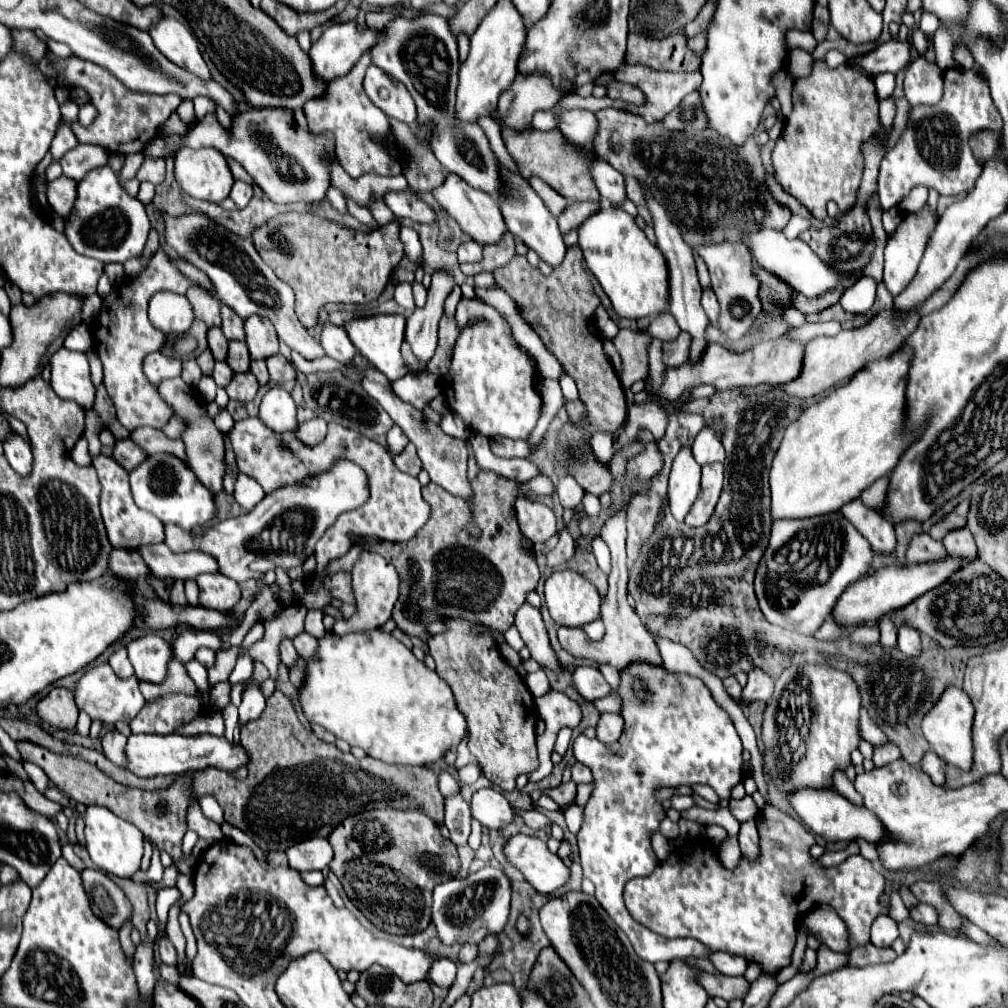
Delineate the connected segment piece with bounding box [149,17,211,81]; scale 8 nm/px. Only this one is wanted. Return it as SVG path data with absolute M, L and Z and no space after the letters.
M163 17L157 25L153 25L149 29L157 49L169 59L175 61L175 65L187 69L189 73L203 77L205 81L211 79L209 67L203 61L197 43L193 41L193 35L189 33L189 29L173 19L173 17Z

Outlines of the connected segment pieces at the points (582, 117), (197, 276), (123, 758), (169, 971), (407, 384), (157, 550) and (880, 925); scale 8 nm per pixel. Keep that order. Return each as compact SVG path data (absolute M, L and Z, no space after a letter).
M587 109L561 111L559 125L557 125L557 129L563 131L567 139L577 141L581 145L591 145L593 143L597 127L599 127L599 121L597 121L595 113L587 111Z
M175 261L177 265L179 265L179 269L183 269L189 277L191 277L191 283L195 283L195 285L203 285L205 289L211 289L213 291L213 285L211 285L211 281L207 281L207 275L205 273L199 273L199 269L195 269L191 263L187 263L187 261Z
M109 731L101 737L103 743L103 753L109 761L113 761L119 767L127 767L127 755L125 755L125 745L127 737L121 735L119 731Z
M162 963L160 965L160 975L161 975L162 979L164 979L170 983L173 983L175 985L178 985L180 973L175 966L169 966L169 965Z
M407 373L405 377L393 381L393 391L413 405L415 409L423 409L435 395L441 393L441 387L437 383L439 377L431 373Z
M165 543L143 545L139 549L155 577L173 577L173 579L197 579L201 573L219 573L215 557L203 551L189 553L171 553Z
M879 915L871 925L871 941L879 947L889 947L899 937L897 923L889 915Z

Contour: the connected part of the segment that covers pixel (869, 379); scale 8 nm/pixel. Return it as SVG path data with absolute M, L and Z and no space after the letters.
M903 347L883 361L873 361L847 385L831 391L787 425L769 471L773 521L839 511L873 481L891 473L901 449L915 439L903 433L905 375L911 357L911 349Z

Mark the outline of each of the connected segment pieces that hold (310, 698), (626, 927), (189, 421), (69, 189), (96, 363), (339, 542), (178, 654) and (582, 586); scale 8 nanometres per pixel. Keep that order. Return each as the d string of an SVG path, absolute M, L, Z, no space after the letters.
M379 627L347 635L327 631L319 639L315 657L305 661L307 671L299 689L299 703L309 723L321 725L351 747L361 747L369 757L391 765L431 765L467 737L467 721L457 707L453 691L435 671L419 661L411 649Z
M631 665L631 667L627 667L627 671L621 673L619 695L623 697L623 707L620 714L625 719L625 729L623 729L621 739L617 743L613 743L611 749L607 749L597 739L587 739L585 735L579 735L573 741L575 759L583 761L583 765L591 765L591 771L595 773L595 789L591 793L591 799L585 805L583 827L577 833L583 875L593 881L597 901L603 905L603 909L609 913L609 917L623 929L623 933L629 937L635 953L641 959L651 961L651 963L673 961L675 957L709 959L711 949L693 937L669 939L669 937L657 935L651 929L639 925L629 915L629 911L625 907L623 889L625 889L625 883L631 879L651 875L657 865L657 855L651 849L649 833L657 831L659 821L665 817L665 811L663 811L663 805L655 801L653 789L659 785L677 787L677 785L703 783L703 785L713 787L715 793L719 795L719 799L731 799L731 789L743 781L741 739L739 739L729 715L715 703L707 685L697 677L671 675L665 669L655 669L653 665Z
M181 377L167 379L159 383L159 395L161 399L173 409L173 417L183 419L185 431L181 435L181 441L185 443L185 455L187 463L195 471L195 475L207 485L213 495L217 495L223 488L223 477L225 475L225 449L223 449L223 437L221 431L215 427L215 421L207 415L207 401L191 389Z
M59 177L51 183L47 183L47 201L49 205L63 217L67 217L73 209L77 197L77 181L69 177Z
M89 349L87 351L87 357L89 357L89 363L91 363L91 381L95 383L95 387L101 385L101 379L103 379L103 369L101 369L101 361L97 359L95 351Z
M257 417L237 421L235 429L231 429L229 435L231 435L233 451L237 455L239 471L257 479L263 485L265 493L271 493L287 483L293 483L299 477L319 473L319 471L327 469L339 457L351 459L367 471L371 499L363 507L339 515L335 525L325 531L323 539L319 539L317 551L315 551L315 557L317 557L315 575L319 575L329 565L331 559L345 555L355 545L355 535L377 535L385 541L407 541L431 517L431 505L423 499L421 483L417 481L417 477L411 477L411 475L399 471L393 463L393 457L389 455L389 451L383 445L379 445L377 441L363 437L361 433L355 433L353 429L347 429L339 423L329 423L327 437L315 447L305 447L301 441L297 441L295 433L291 433L291 431L275 433L275 431L267 429Z
M183 631L179 639L173 643L175 659L189 661L199 647L209 647L213 651L219 651L223 647L221 637L215 631Z
M555 571L545 581L545 603L557 625L583 627L599 617L601 595L575 571Z

